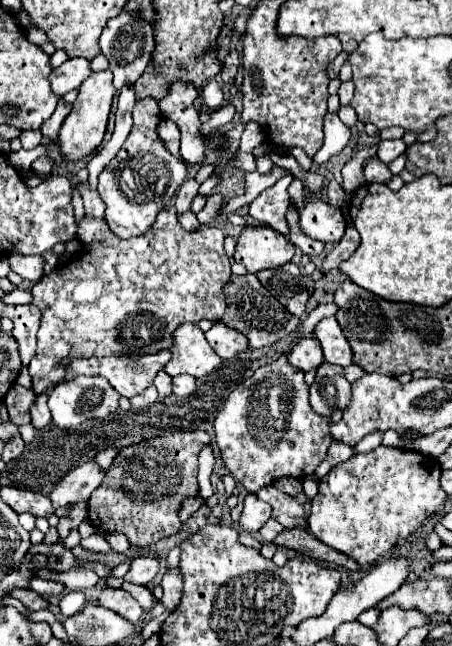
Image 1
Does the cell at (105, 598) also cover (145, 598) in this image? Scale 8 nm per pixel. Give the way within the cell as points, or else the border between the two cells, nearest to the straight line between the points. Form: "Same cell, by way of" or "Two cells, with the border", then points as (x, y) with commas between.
Two cells, with the border (122, 588), (125, 589), (125, 592), (131, 594), (131, 596), (133, 596), (135, 600), (137, 600), (137, 602), (141, 605), (141, 608), (144, 611)

